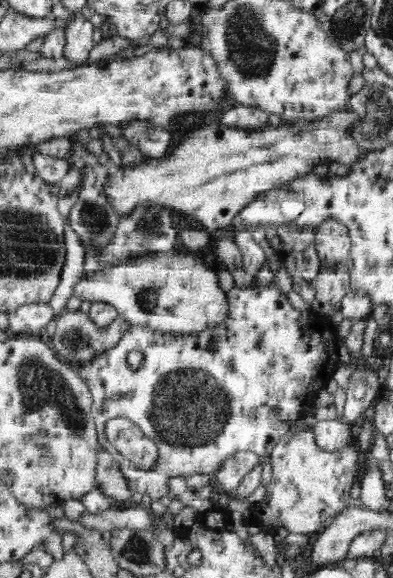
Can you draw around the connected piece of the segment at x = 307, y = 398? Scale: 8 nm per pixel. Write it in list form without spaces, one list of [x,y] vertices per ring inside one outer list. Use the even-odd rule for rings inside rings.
[[[274,286],[233,287],[226,294],[230,300],[230,313],[228,319],[215,329],[173,334],[132,325],[116,347],[78,368],[92,395],[91,414],[96,424],[98,443],[107,441],[106,423],[120,417],[133,421],[156,445],[157,458],[151,468],[144,469],[108,443],[108,450],[115,455],[114,459],[134,495],[151,494],[152,499],[166,501],[169,477],[193,473],[214,475],[225,459],[240,450],[250,450],[263,460],[267,459],[286,435],[292,420],[310,414],[319,392],[333,377],[339,362],[338,335],[326,315],[313,309],[294,309],[287,293]],[[133,350],[144,355],[142,367],[138,369],[133,369],[127,362],[127,356]]]

